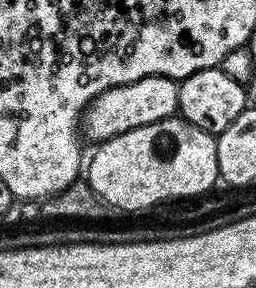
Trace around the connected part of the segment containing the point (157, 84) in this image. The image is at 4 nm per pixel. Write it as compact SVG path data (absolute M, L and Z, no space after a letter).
M148 76L123 86L113 86L112 89L96 96L86 107L84 134L87 139L90 137L94 144L101 144L124 132L132 132L132 128L156 124L160 120L173 118L177 114L178 82L164 76Z

